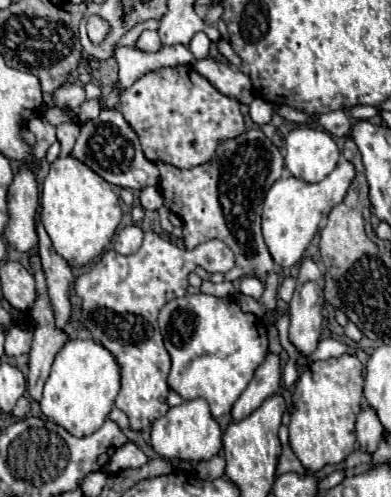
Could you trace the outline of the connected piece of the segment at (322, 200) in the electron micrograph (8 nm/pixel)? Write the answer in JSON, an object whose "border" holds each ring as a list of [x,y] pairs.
{"border":[[[341,160],[337,168],[317,184],[305,184],[303,180],[289,176],[277,180],[269,188],[263,202],[263,238],[277,266],[291,268],[301,260],[305,248],[309,246],[309,242],[317,232],[323,212],[329,212],[333,206],[337,206],[343,200],[353,176],[355,176],[353,164]]]}

